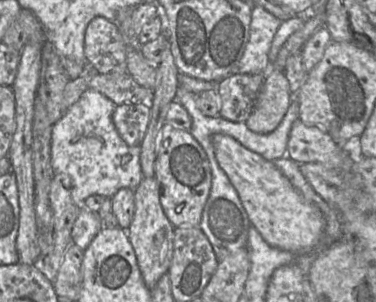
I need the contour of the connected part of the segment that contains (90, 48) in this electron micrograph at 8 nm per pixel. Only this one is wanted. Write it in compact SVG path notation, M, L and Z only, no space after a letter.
M96 16L87 25L84 54L98 73L126 72L127 49L115 22Z

